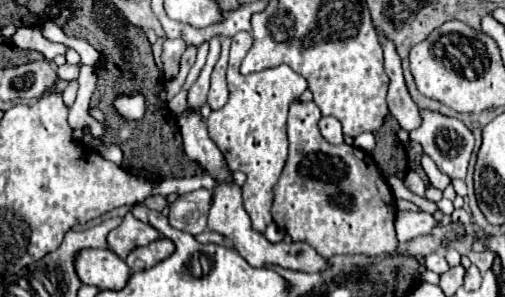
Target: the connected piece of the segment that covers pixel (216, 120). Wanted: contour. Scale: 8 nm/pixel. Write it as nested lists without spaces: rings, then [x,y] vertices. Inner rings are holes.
[[[246,31],[232,37],[230,61],[228,61],[230,99],[224,107],[210,113],[208,133],[210,139],[218,145],[218,149],[224,153],[226,169],[244,171],[248,175],[246,183],[242,185],[244,209],[252,219],[252,227],[258,233],[264,233],[264,229],[272,223],[270,215],[272,187],[278,181],[288,157],[288,137],[286,137],[288,105],[292,103],[292,99],[296,99],[306,91],[308,83],[288,65],[242,75],[238,69],[244,59],[244,41],[246,41]]]

